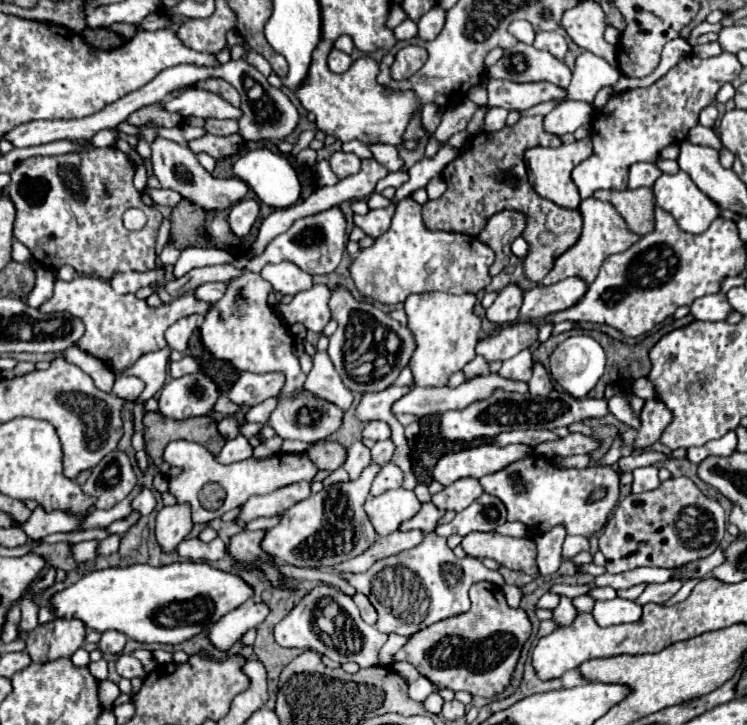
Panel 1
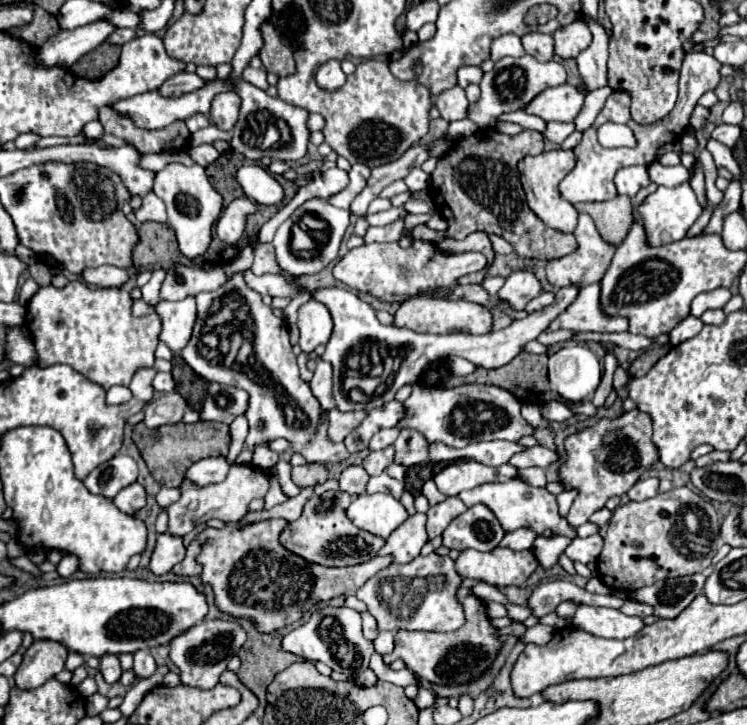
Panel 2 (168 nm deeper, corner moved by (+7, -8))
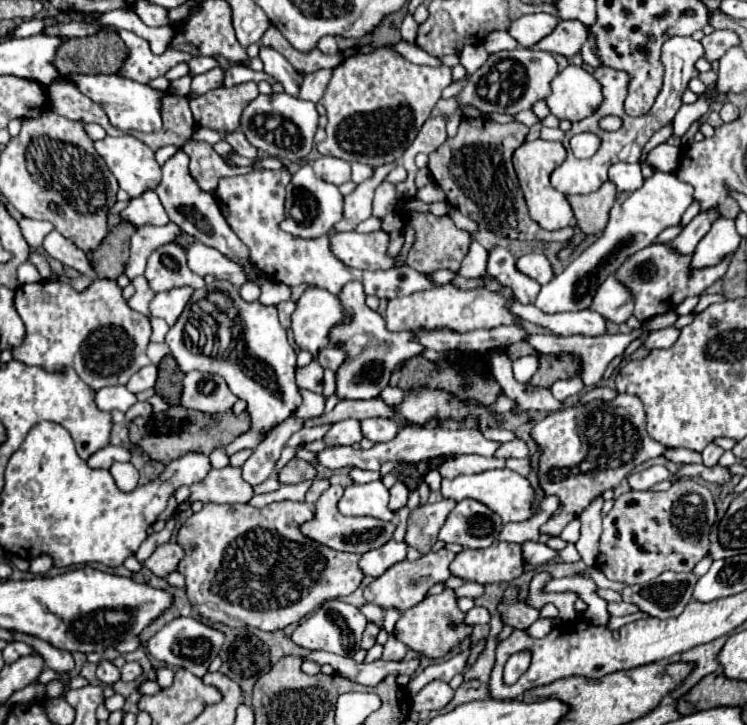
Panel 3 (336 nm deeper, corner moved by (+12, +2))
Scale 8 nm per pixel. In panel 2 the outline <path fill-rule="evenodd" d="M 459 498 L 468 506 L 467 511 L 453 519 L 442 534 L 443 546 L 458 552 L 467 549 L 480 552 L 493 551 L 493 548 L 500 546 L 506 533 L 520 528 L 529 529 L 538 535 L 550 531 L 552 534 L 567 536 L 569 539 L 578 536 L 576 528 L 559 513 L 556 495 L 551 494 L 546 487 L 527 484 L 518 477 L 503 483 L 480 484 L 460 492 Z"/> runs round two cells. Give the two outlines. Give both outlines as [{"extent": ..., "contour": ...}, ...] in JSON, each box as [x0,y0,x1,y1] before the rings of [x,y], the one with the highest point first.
[{"extent":[459,477,578,539],"contour":[[[518,477],[503,483],[480,484],[480,486],[460,492],[459,498],[468,507],[475,506],[475,504],[487,506],[495,514],[506,533],[525,528],[538,535],[550,531],[552,534],[567,536],[569,539],[578,536],[576,528],[571,526],[568,519],[559,513],[559,503],[556,495],[551,494],[546,487],[527,484]]]},{"extent":[442,504,506,552],"contour":[[[475,504],[457,516],[442,534],[443,546],[464,551],[475,549],[480,552],[493,551],[506,536],[495,514],[483,504]]]}]

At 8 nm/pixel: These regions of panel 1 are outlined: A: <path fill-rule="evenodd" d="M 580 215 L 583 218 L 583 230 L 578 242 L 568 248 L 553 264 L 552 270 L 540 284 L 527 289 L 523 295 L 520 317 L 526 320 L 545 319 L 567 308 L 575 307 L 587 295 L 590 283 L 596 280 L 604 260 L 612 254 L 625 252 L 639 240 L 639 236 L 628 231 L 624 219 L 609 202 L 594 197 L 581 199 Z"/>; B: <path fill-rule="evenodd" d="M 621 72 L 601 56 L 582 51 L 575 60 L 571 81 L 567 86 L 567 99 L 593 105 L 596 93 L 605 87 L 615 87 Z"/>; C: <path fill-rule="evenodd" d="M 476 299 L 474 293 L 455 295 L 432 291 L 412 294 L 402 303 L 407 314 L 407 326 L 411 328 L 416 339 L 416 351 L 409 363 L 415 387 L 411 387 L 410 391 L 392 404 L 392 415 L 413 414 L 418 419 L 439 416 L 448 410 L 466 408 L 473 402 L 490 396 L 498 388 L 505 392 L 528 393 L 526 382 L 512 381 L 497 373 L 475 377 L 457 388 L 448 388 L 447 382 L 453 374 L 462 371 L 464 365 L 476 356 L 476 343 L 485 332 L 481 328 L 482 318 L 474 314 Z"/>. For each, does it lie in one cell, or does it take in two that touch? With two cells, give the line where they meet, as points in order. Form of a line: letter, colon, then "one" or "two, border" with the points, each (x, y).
A: two, border (589, 283), (582, 277), (571, 276), (549, 285), (540, 284)
B: one
C: two, border (446, 385), (430, 386), (415, 386)

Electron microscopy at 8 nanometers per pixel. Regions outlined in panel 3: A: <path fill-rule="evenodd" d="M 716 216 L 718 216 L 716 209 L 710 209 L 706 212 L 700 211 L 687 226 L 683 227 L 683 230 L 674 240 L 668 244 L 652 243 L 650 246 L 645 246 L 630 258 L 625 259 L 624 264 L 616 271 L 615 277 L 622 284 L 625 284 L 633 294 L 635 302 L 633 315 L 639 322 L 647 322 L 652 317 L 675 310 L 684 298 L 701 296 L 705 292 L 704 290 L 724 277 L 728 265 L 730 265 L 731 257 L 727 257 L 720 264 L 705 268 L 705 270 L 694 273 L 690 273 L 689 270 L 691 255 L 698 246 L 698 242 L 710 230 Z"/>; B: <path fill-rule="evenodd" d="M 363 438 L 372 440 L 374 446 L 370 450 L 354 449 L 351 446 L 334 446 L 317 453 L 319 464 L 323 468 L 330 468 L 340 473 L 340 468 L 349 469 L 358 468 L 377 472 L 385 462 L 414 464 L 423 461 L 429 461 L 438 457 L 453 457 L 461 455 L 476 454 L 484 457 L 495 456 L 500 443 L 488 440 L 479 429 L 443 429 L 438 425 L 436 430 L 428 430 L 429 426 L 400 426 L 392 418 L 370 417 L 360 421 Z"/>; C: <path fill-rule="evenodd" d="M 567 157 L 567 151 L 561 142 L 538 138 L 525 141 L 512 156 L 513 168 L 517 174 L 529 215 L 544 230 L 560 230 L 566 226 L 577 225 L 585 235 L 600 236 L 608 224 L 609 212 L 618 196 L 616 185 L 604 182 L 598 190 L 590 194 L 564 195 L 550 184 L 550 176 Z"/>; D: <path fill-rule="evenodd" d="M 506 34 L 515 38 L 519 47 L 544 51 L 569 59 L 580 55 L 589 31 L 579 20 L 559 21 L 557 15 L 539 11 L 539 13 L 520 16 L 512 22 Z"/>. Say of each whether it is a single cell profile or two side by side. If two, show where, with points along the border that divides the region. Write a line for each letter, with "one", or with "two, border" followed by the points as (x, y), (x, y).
A: two, border (666, 245), (677, 253), (690, 255)
B: two, border (400, 426), (390, 439), (374, 444)
C: two, border (567, 196), (566, 199), (573, 213), (574, 224)
D: two, border (559, 21), (549, 33), (530, 47)

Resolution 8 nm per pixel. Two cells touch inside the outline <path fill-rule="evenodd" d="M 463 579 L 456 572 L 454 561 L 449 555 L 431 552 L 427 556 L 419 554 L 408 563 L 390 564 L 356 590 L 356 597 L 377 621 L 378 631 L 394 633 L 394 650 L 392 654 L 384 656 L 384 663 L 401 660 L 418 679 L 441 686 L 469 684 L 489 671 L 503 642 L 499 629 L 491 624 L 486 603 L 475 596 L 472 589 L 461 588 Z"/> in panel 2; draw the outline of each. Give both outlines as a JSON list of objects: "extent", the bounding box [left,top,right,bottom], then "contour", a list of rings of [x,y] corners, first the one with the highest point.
[{"extent":[356,552,466,633],"contour":[[[431,552],[427,556],[419,554],[408,563],[392,563],[377,572],[356,590],[356,597],[365,604],[367,611],[377,621],[378,631],[391,633],[397,633],[399,630],[452,632],[462,628],[466,622],[464,609],[461,601],[458,600],[458,591],[461,589],[463,579],[456,572],[454,561],[449,555],[441,556],[436,552]]]},{"extent":[384,588,503,686],"contour":[[[461,588],[458,600],[461,601],[466,618],[462,628],[452,632],[399,630],[394,633],[393,653],[384,656],[384,663],[401,660],[418,679],[441,686],[469,684],[487,673],[503,646],[499,629],[491,624],[486,603],[475,596],[472,589]]]}]

